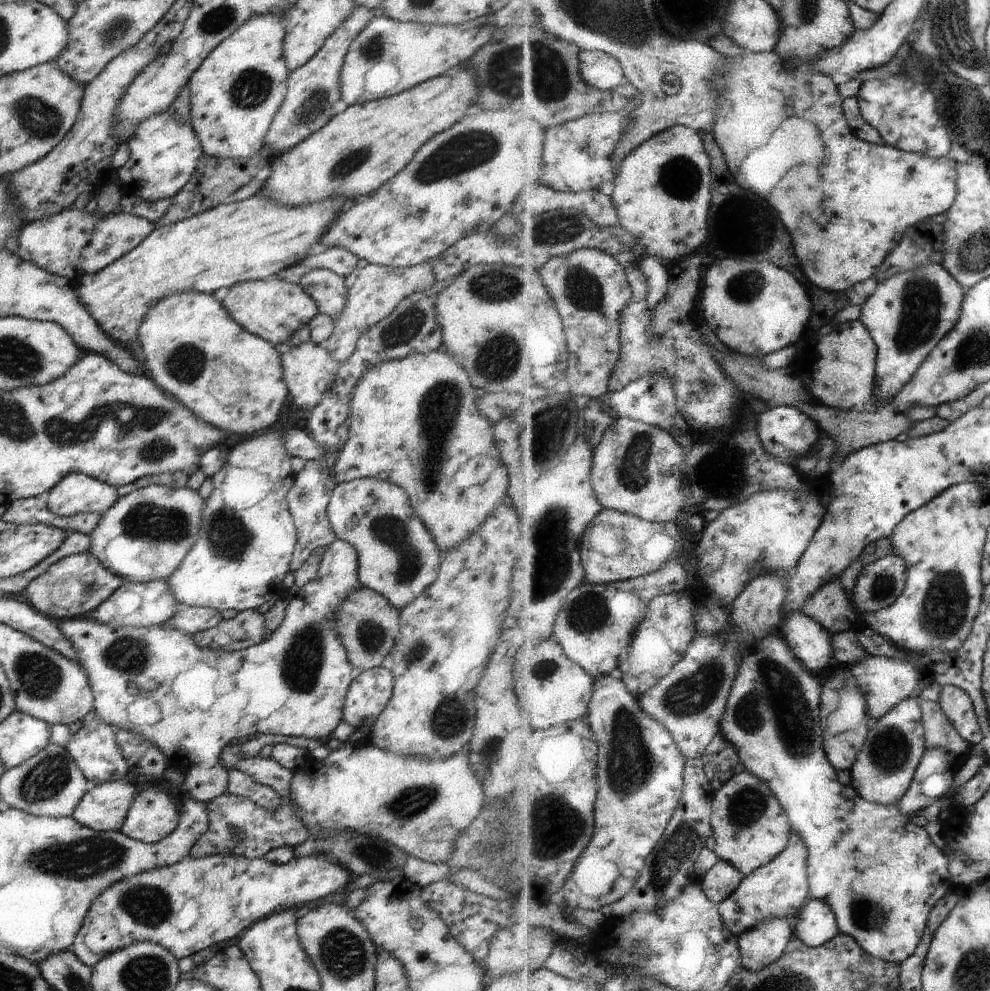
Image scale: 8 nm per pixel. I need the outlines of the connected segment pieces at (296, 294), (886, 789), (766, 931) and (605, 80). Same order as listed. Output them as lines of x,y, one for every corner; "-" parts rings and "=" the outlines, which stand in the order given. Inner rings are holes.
280,278
234,284
221,304
237,324
274,346
287,343
302,326
307,326
319,314
316,302
298,284
288,283
=
917,698
904,700
887,716
873,722
863,752
852,771
854,786
871,803
900,805
911,791
917,771
928,749
922,706
=
772,918
760,923
739,938
743,952
741,967
751,972
764,971
783,959
796,936
786,919
=
586,50
580,54
582,78
604,91
614,90
624,82
624,68
614,56
602,51

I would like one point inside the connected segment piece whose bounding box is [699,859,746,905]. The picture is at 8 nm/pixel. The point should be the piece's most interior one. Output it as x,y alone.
722,881

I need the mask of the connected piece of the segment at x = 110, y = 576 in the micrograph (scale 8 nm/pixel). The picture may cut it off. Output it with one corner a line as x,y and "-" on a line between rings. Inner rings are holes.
89,552
74,554
62,558
59,562
52,564
46,568
46,571
37,578
34,578
28,586
26,586
26,594
28,594
28,604
35,610
48,616
50,619
58,621
70,618
83,618
92,613
100,604
103,604
126,583
125,579
110,572
100,564
100,560
96,559

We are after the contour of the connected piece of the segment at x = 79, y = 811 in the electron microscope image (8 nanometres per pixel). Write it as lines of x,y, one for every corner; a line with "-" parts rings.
126,779
100,784
84,794
71,818
94,831
120,831
136,794
138,794
138,788

